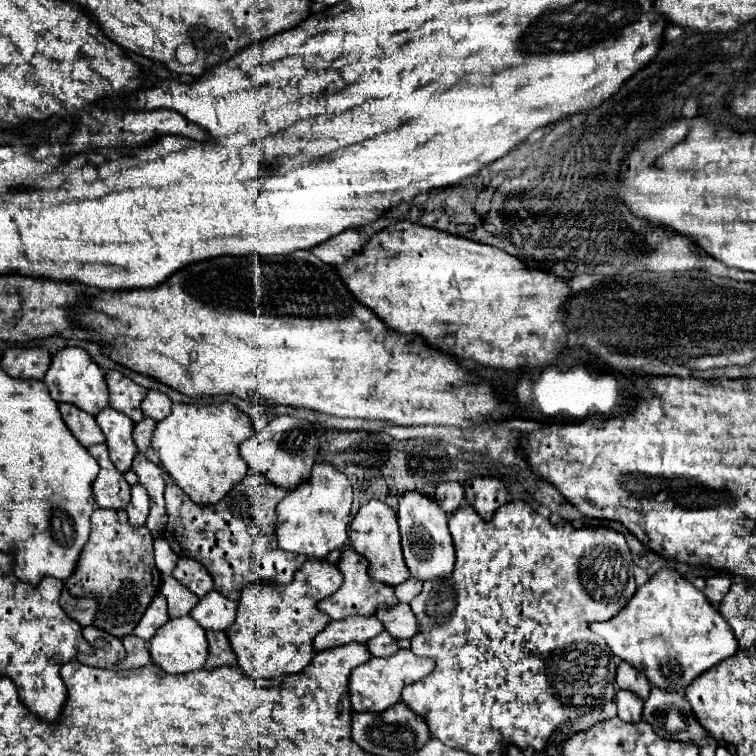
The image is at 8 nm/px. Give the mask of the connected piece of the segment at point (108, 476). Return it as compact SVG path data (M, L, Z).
M106 444L90 446L88 452L98 460L100 474L94 480L94 498L102 508L126 508L130 502L130 484L124 480L124 474L118 472L108 458Z

